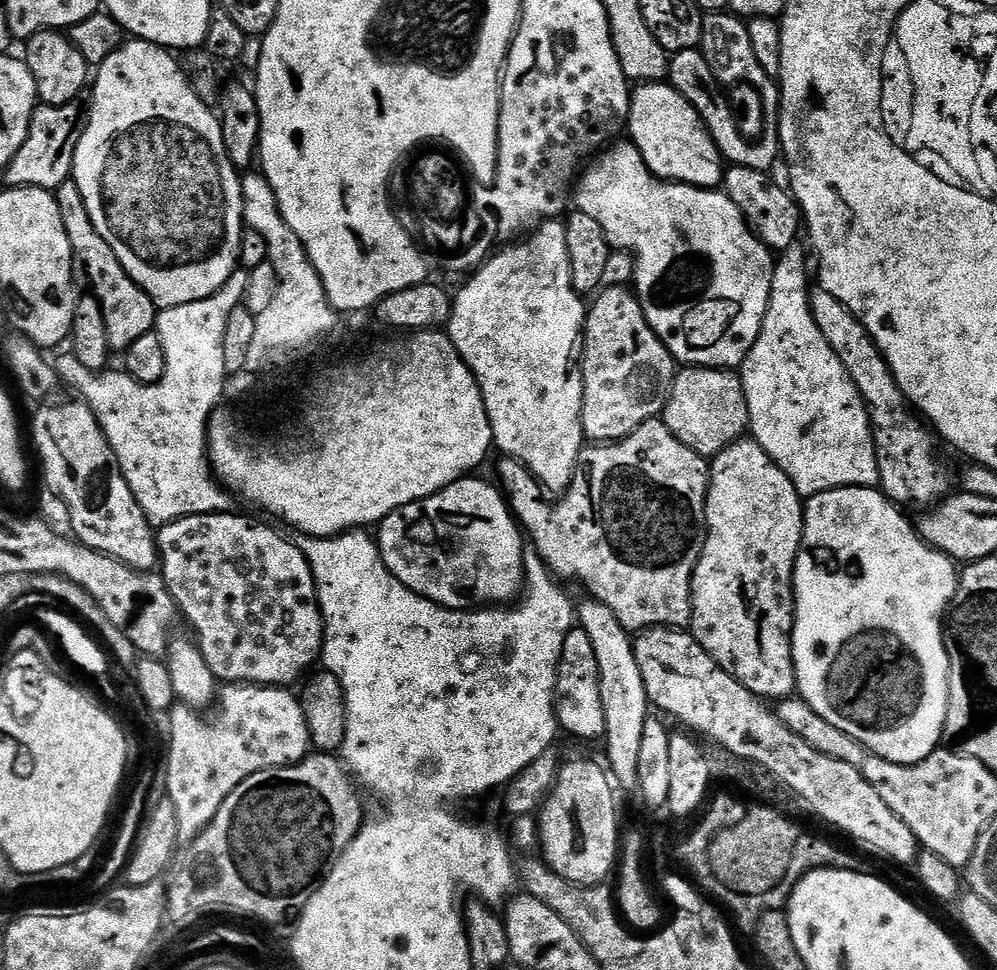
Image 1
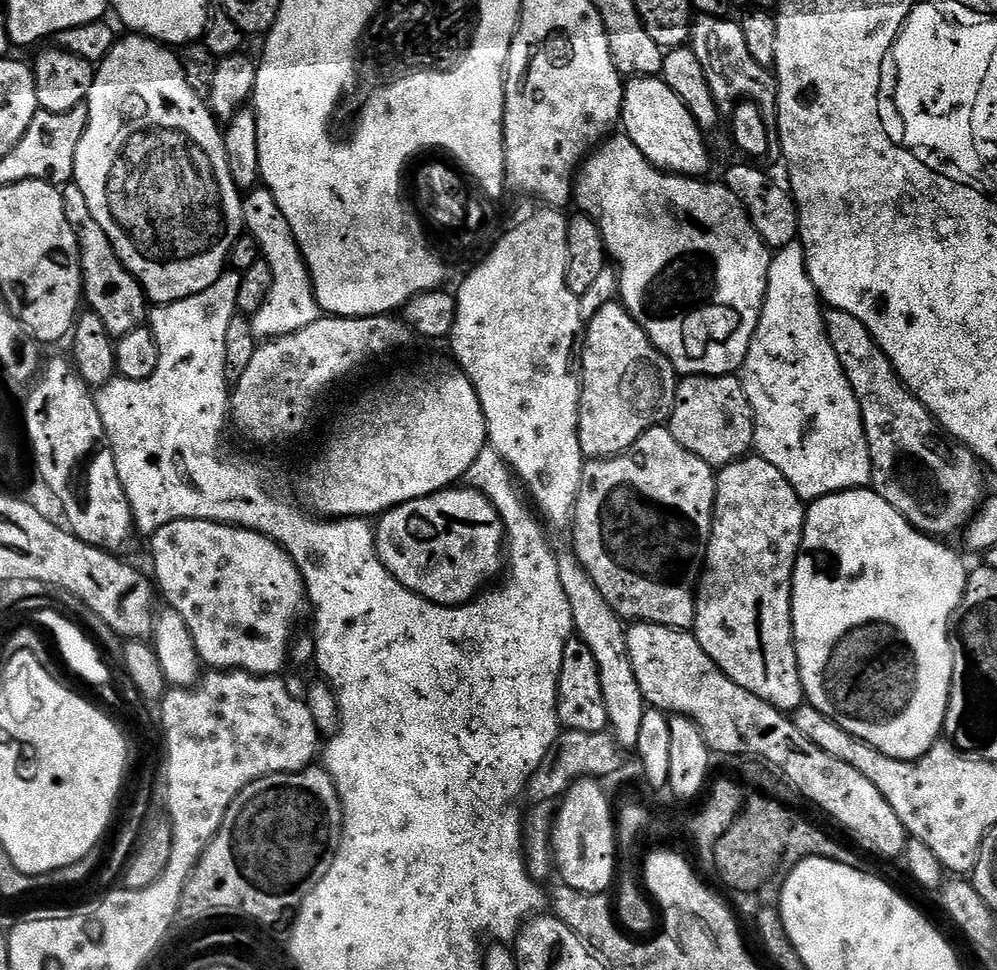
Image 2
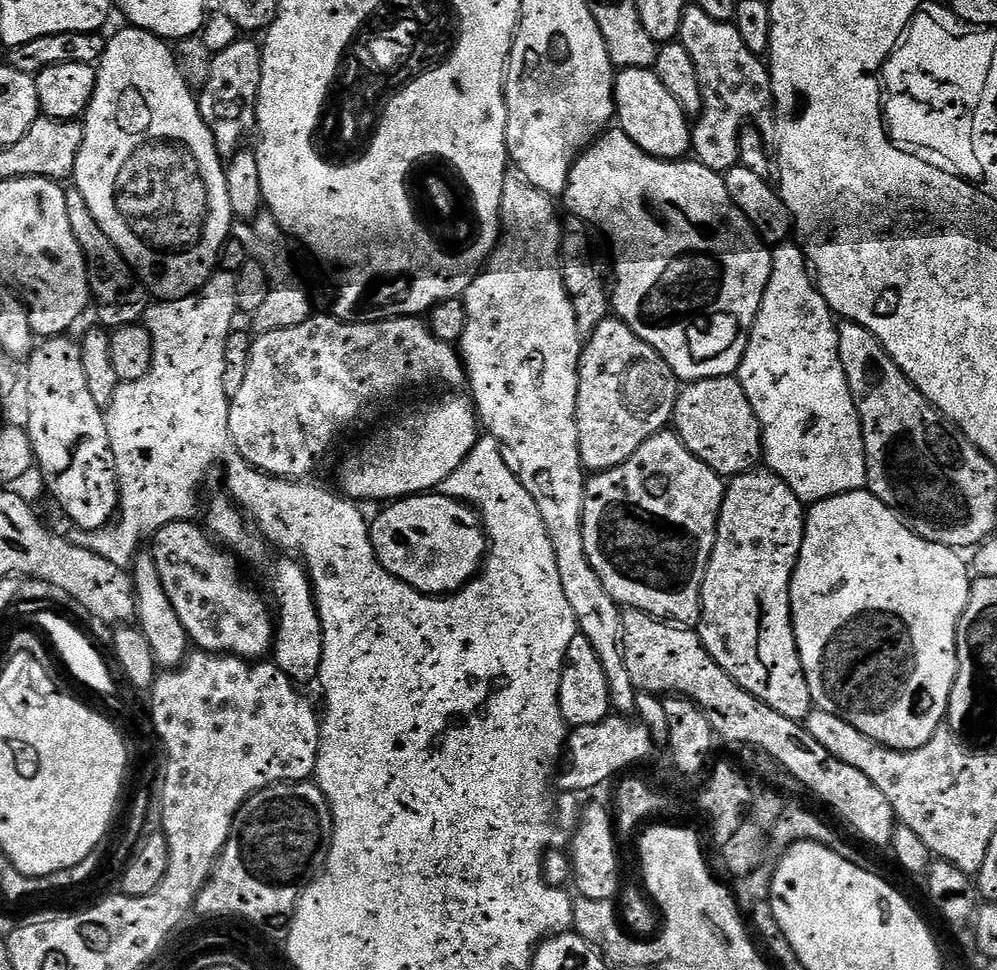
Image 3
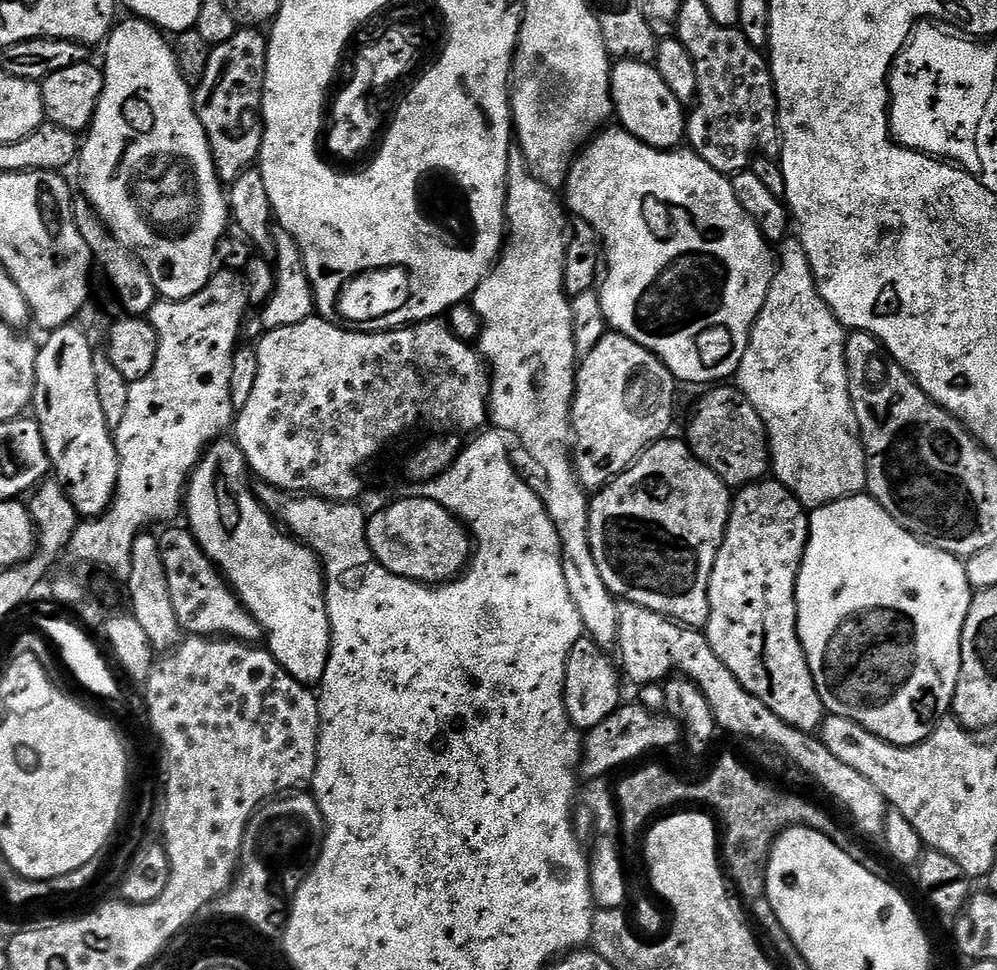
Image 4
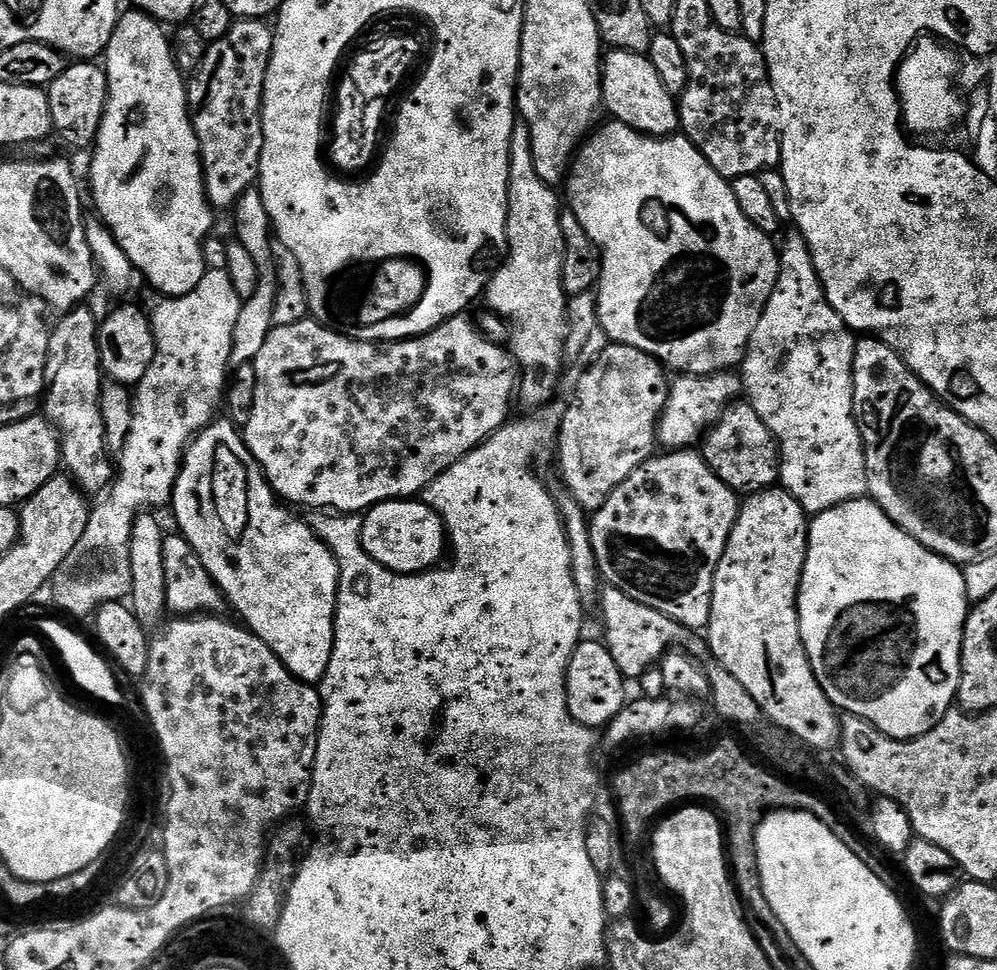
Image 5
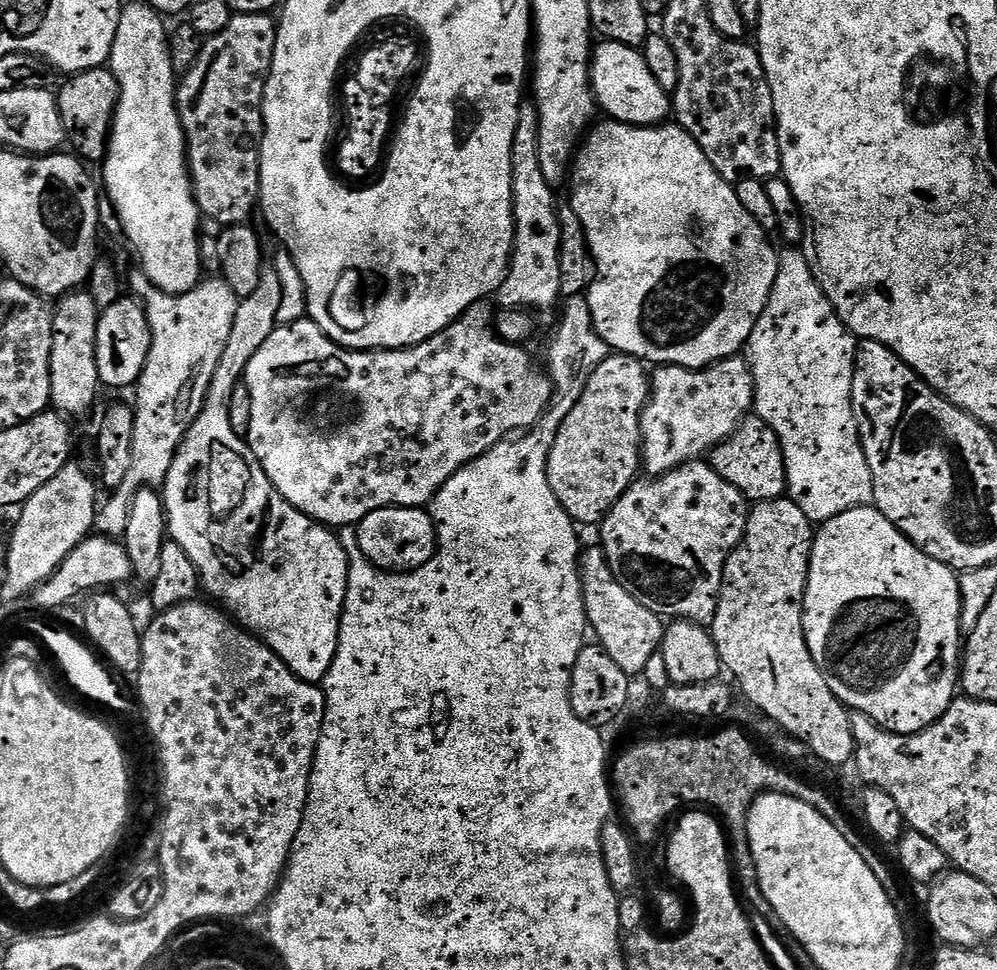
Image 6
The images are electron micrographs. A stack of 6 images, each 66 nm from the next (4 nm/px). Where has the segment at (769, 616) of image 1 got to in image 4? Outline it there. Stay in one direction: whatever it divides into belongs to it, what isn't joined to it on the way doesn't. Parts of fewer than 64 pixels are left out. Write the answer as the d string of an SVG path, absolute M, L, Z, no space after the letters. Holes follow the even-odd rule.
M765 478L756 481L755 484L747 484L745 488L739 489L733 495L730 518L724 531L724 541L714 558L714 570L710 574L710 586L708 587L710 614L708 615L706 635L710 646L714 650L714 654L723 662L726 670L730 670L730 674L734 674L734 678L738 678L738 682L742 687L750 694L754 694L758 698L758 702L766 702L766 706L770 706L770 710L774 710L774 714L778 714L778 718L782 722L786 722L803 732L815 733L824 721L826 713L822 698L814 686L814 674L810 674L808 656L804 653L804 647L800 644L800 635L796 629L796 579L800 573L800 563L804 557L804 547L808 545L808 517L809 513L806 511L804 505L798 502L796 495L786 485L781 484L775 478Z

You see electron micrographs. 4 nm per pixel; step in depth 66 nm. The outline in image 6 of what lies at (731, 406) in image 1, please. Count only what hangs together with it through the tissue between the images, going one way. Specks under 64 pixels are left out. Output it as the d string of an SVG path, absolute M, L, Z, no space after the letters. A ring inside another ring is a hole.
M755 414L745 416L739 430L712 449L710 463L714 471L726 478L726 482L737 488L749 502L779 500L788 491L784 451L778 434Z

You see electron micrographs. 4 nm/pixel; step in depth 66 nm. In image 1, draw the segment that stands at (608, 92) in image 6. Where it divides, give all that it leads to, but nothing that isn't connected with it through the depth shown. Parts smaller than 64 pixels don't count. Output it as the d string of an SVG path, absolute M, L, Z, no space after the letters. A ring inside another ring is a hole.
M644 82L631 93L627 131L632 131L631 143L642 154L646 166L661 180L692 184L695 188L721 187L726 161L716 149L714 138L706 130L698 110L682 98L677 88L668 82Z

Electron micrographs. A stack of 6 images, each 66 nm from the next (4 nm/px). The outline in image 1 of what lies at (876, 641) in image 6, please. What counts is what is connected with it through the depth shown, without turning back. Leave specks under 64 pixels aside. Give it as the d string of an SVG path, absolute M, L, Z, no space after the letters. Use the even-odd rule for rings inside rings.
M879 487L835 488L807 497L804 505L804 533L796 559L796 572L792 575L792 587L796 602L796 614L792 622L792 657L796 667L796 686L799 699L806 701L814 714L822 714L830 726L850 734L878 758L895 764L917 764L930 753L937 751L944 740L944 727L948 713L948 679L950 658L944 645L944 621L956 593L958 568L951 556L929 546L919 531L903 516Z

